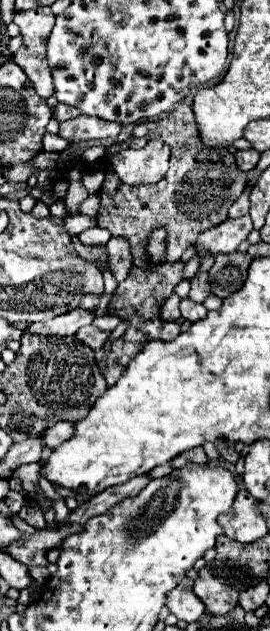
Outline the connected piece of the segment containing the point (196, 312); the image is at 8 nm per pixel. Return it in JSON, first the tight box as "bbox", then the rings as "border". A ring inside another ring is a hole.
{"bbox":[180,298,206,322],"border":[[[184,298],[180,302],[180,312],[182,312],[182,318],[186,318],[188,322],[196,322],[196,320],[202,320],[206,316],[206,308],[202,304],[192,302],[190,298]]]}

